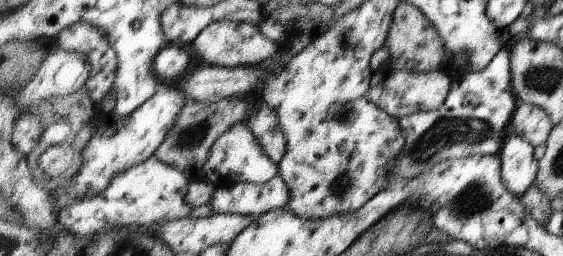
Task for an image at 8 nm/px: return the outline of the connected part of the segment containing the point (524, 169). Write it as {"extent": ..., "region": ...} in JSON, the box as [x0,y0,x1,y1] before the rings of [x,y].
{"extent":[499,128,538,198],"region":[[[509,128],[499,156],[502,159],[504,184],[513,195],[520,198],[534,184],[538,174],[534,147]]]}

